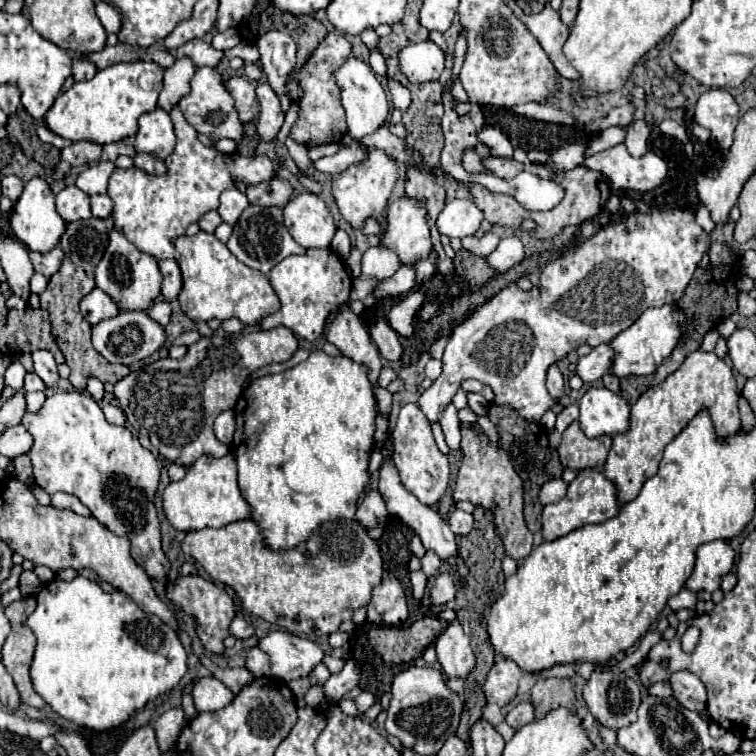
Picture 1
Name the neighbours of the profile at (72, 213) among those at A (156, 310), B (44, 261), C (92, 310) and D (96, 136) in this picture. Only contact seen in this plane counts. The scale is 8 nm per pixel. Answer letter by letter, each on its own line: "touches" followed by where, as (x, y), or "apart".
A: apart
B: apart
C: apart
D: apart

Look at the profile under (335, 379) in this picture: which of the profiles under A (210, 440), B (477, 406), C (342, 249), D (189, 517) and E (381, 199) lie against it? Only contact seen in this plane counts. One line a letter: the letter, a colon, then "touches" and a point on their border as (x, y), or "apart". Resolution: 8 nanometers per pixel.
A: touches (237, 399)
B: apart
C: apart
D: touches (238, 485)
E: apart

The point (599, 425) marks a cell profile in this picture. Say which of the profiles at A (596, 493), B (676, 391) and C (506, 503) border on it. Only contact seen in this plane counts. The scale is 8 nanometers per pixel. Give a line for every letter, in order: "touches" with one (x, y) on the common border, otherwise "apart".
A: apart
B: touches (629, 423)
C: apart

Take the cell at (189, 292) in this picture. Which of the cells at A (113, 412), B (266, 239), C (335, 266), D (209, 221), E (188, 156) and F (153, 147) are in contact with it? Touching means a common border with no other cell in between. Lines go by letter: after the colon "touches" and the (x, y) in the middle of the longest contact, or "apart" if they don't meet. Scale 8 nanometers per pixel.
A: apart
B: touches (244, 263)
C: touches (277, 297)
D: touches (206, 231)
E: touches (175, 246)
F: apart

